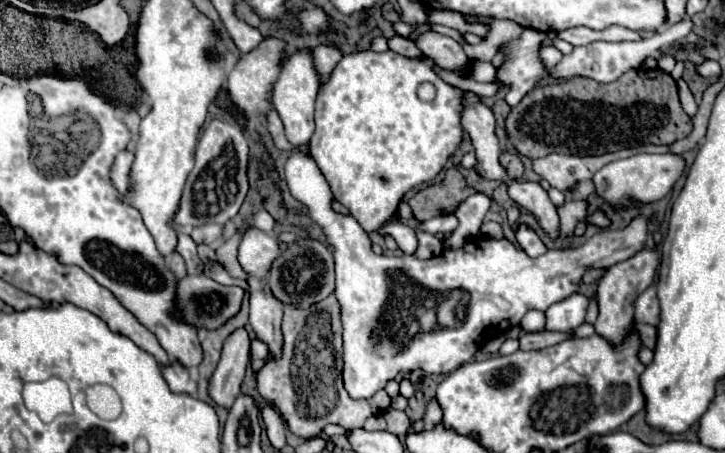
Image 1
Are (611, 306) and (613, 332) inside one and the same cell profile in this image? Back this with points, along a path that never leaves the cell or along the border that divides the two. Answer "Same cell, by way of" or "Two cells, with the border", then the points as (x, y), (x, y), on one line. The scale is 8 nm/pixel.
Same cell, by way of (612, 319)

